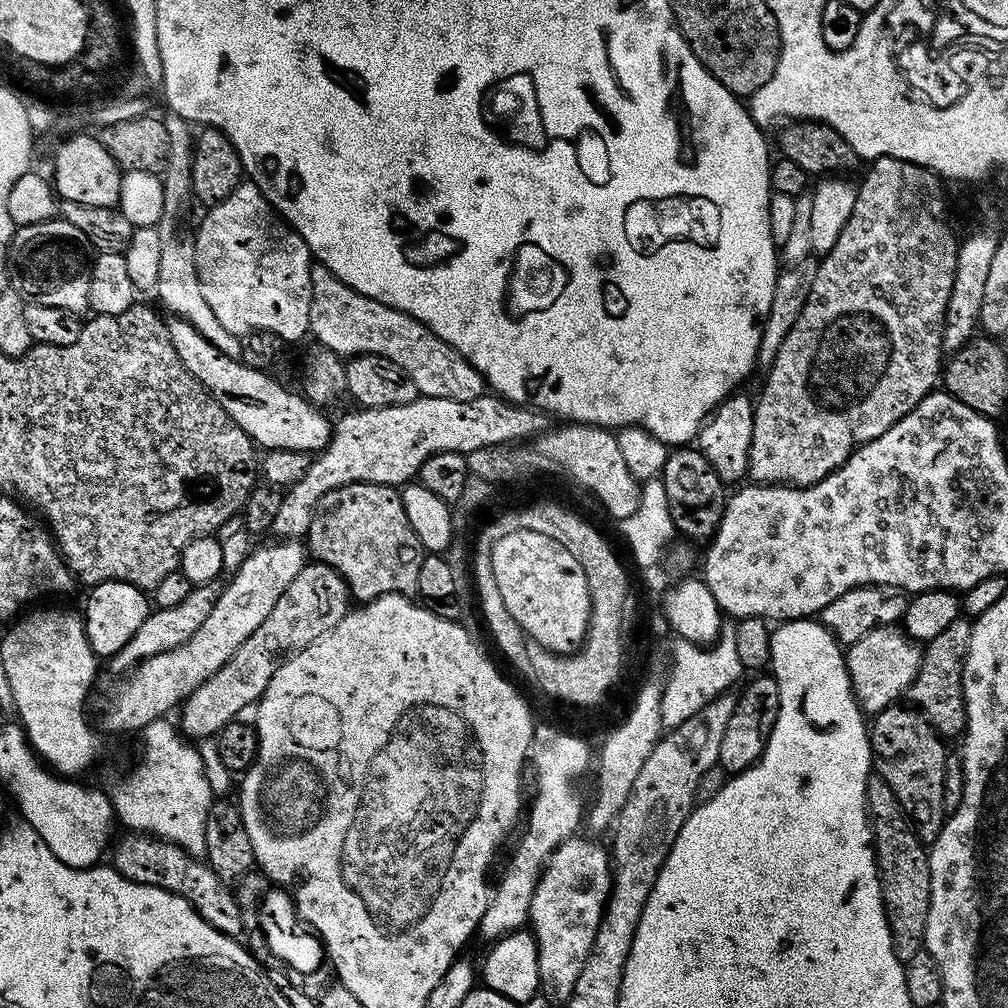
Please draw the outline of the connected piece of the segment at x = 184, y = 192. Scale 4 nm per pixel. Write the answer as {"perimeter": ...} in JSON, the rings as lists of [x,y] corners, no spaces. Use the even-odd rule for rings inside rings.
{"perimeter":[[[168,112],[163,115],[163,122],[164,125],[166,126],[166,132],[170,137],[170,150],[168,151],[168,162],[167,164],[164,165],[162,169],[162,183],[164,185],[164,214],[163,214],[163,219],[161,219],[158,227],[160,229],[160,237],[162,238],[162,259],[161,259],[161,264],[160,264],[160,269],[158,269],[158,278],[160,279],[158,283],[156,283],[156,287],[154,289],[155,295],[160,295],[160,300],[162,303],[165,304],[166,307],[169,308],[170,311],[172,311],[171,315],[173,317],[185,320],[186,322],[192,324],[194,326],[194,330],[198,330],[198,334],[202,334],[202,338],[206,338],[207,340],[212,343],[212,345],[215,346],[220,351],[220,355],[222,356],[234,356],[234,357],[239,357],[240,354],[240,342],[241,342],[241,337],[235,336],[234,334],[230,334],[230,330],[226,330],[226,326],[222,326],[222,322],[218,322],[218,318],[214,318],[214,310],[210,310],[209,304],[206,302],[205,296],[202,294],[202,286],[198,282],[198,278],[196,277],[196,250],[195,247],[191,243],[188,244],[186,241],[183,240],[182,237],[179,236],[178,233],[176,233],[176,224],[172,219],[175,218],[176,215],[179,214],[180,211],[183,210],[184,208],[184,199],[189,199],[190,196],[190,189],[192,186],[192,157],[194,155],[194,150],[193,150],[193,144],[194,144],[194,138],[190,129],[190,124],[189,121],[184,120],[181,118],[180,115],[173,113],[173,112]]]}

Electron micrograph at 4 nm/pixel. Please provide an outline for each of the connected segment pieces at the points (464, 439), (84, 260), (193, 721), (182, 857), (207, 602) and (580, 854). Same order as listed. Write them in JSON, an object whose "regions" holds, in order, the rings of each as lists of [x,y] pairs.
{"regions":[[[[485,394],[482,396],[479,396],[478,398],[470,398],[470,402],[462,402],[458,398],[434,398],[433,396],[421,396],[417,395],[417,398],[414,402],[406,402],[406,406],[386,406],[385,408],[360,408],[359,410],[355,410],[356,412],[348,412],[345,414],[344,417],[341,418],[339,421],[338,419],[335,421],[333,430],[332,430],[332,437],[330,438],[330,442],[326,447],[323,448],[323,450],[320,451],[320,453],[317,453],[315,455],[315,458],[309,459],[308,461],[308,469],[306,470],[306,474],[302,474],[302,478],[298,478],[298,482],[292,484],[289,486],[289,488],[283,493],[282,495],[282,506],[278,506],[278,515],[275,516],[274,522],[272,523],[272,530],[271,535],[275,537],[277,541],[283,542],[285,540],[295,540],[297,542],[303,541],[305,537],[307,537],[308,531],[310,530],[310,522],[314,522],[314,514],[316,513],[316,507],[318,506],[318,502],[322,502],[322,498],[326,493],[328,493],[330,490],[338,490],[338,486],[346,486],[347,484],[391,484],[393,486],[403,486],[409,482],[415,481],[417,477],[420,475],[420,467],[423,466],[427,462],[431,456],[437,456],[438,454],[442,454],[443,452],[459,452],[461,454],[467,454],[470,451],[478,450],[480,447],[488,447],[488,446],[494,446],[495,444],[511,444],[513,442],[524,442],[528,439],[527,436],[532,436],[531,438],[536,438],[541,435],[549,427],[550,420],[547,415],[543,412],[537,412],[535,408],[526,408],[519,404],[512,404],[509,400],[504,399],[503,396],[498,396],[495,394]]],[[[53,218],[37,224],[21,224],[13,231],[12,240],[8,244],[8,284],[18,290],[18,294],[22,294],[25,304],[58,306],[62,310],[84,314],[89,311],[93,259],[94,249],[86,234],[82,234],[82,230],[78,230],[78,226],[74,226],[69,220]]],[[[315,562],[305,563],[304,568],[298,570],[294,582],[290,582],[290,586],[286,586],[286,590],[282,590],[282,598],[278,598],[278,602],[274,602],[274,610],[270,610],[270,614],[266,614],[262,626],[258,626],[258,630],[254,630],[254,634],[250,634],[250,638],[246,638],[246,642],[242,642],[242,646],[238,646],[238,650],[234,650],[230,659],[213,676],[206,678],[202,682],[202,686],[195,688],[184,700],[179,709],[179,712],[181,711],[180,720],[178,719],[179,731],[188,738],[193,738],[192,736],[198,736],[197,738],[215,737],[216,733],[222,730],[222,726],[237,719],[239,711],[244,706],[250,706],[259,701],[266,686],[270,686],[270,678],[274,678],[274,670],[278,670],[278,666],[283,660],[288,659],[292,653],[310,646],[310,642],[322,638],[322,634],[334,630],[334,626],[338,626],[338,622],[342,622],[342,618],[347,616],[349,611],[350,593],[346,581],[330,566]]],[[[128,832],[124,835],[126,836],[114,850],[112,866],[116,872],[127,880],[158,886],[186,898],[208,925],[214,926],[220,933],[232,939],[239,939],[245,933],[235,893],[229,885],[222,883],[205,861],[192,857],[176,844],[159,840],[146,833]]],[[[211,580],[205,584],[195,585],[190,594],[186,594],[186,598],[178,602],[178,606],[166,606],[149,611],[142,626],[138,626],[134,638],[130,638],[130,642],[126,642],[126,646],[122,646],[122,650],[118,650],[118,654],[111,657],[110,664],[113,670],[120,672],[119,674],[127,674],[146,658],[162,654],[174,646],[182,646],[182,642],[194,638],[194,634],[198,634],[198,630],[202,627],[202,622],[206,622],[210,610],[214,610],[221,591],[221,581]]],[[[573,838],[560,844],[552,853],[552,857],[544,866],[538,886],[534,890],[532,905],[528,911],[530,931],[536,938],[538,950],[538,970],[541,985],[560,1002],[566,1002],[574,990],[574,982],[578,982],[578,974],[582,974],[582,966],[590,954],[590,946],[598,934],[598,926],[608,906],[608,898],[612,895],[612,866],[610,852],[607,847],[595,844],[592,840]]]]}

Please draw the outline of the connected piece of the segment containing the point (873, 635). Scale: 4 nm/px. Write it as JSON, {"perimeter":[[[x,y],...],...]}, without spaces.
{"perimeter":[[[896,626],[875,628],[870,630],[870,634],[858,638],[858,642],[847,645],[844,664],[848,668],[852,693],[856,696],[856,704],[860,711],[875,714],[897,703],[915,682],[920,669],[921,655],[921,645],[909,640]]]}

